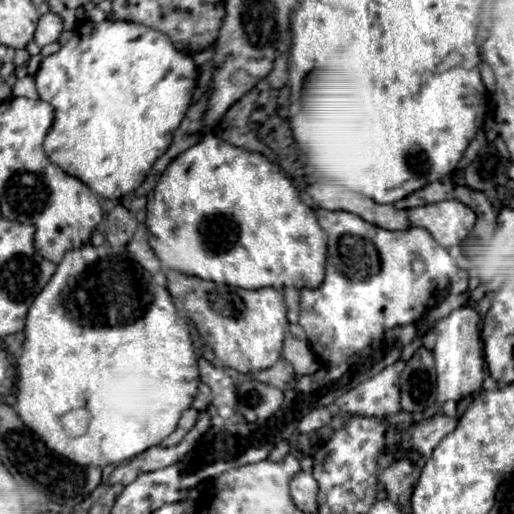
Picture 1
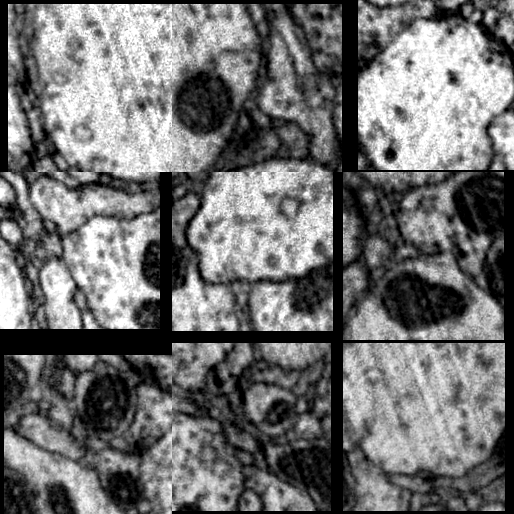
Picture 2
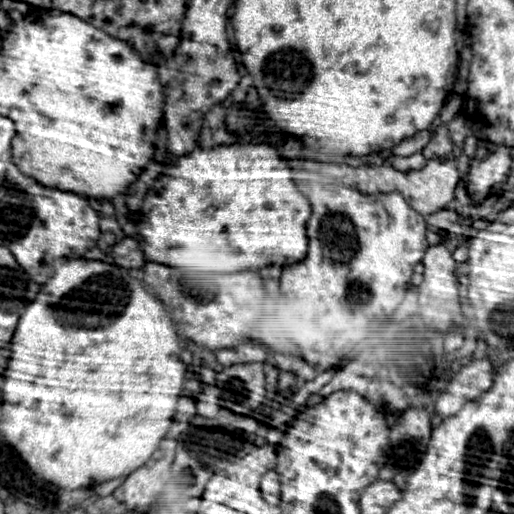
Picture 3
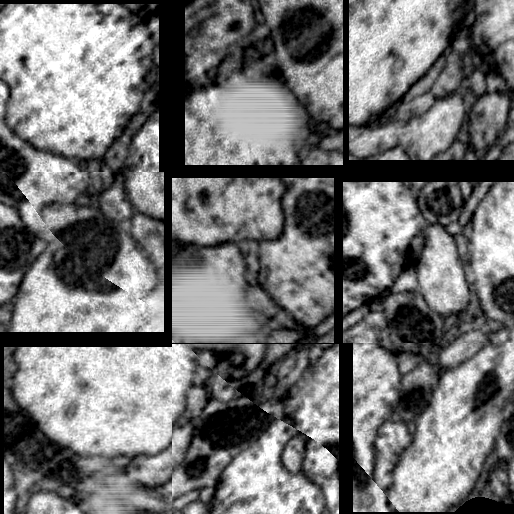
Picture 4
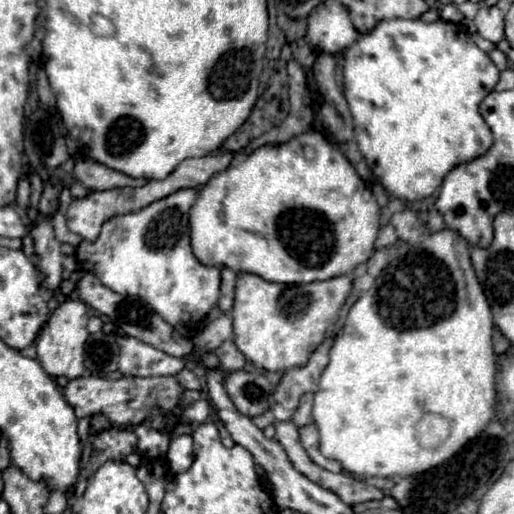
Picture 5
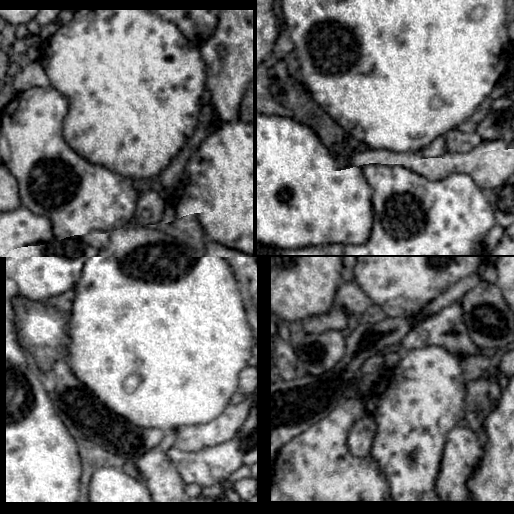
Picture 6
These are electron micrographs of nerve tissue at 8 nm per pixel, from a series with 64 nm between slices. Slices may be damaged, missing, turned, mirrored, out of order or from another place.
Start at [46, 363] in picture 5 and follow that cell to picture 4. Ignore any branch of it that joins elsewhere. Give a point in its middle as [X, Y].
[443, 284]

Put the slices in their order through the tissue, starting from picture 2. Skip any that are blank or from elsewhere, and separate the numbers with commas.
2, 3, 4, 6, 1, 5

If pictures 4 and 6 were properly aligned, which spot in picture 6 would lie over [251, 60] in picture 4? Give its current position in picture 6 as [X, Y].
[277, 79]

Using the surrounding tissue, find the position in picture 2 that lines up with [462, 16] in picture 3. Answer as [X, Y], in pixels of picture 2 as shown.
[31, 75]

